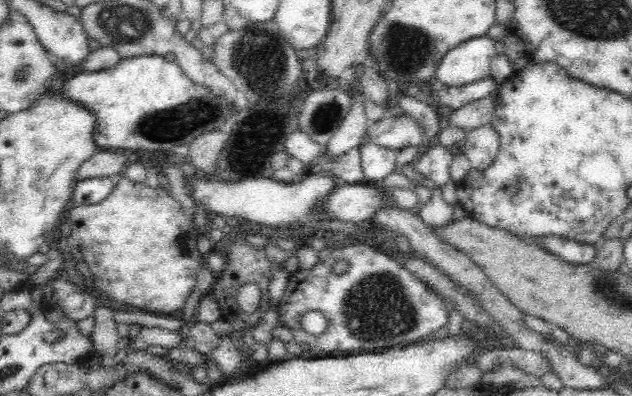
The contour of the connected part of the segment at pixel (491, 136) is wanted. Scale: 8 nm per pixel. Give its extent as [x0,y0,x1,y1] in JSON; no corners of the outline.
[465,125,499,171]

